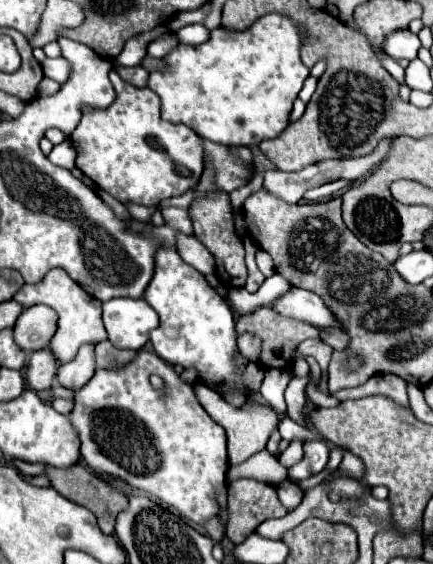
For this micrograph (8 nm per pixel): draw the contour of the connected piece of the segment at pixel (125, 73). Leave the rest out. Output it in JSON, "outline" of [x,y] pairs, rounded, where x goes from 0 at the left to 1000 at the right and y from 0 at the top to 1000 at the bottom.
{"outline":[[[261,110],[261,121],[266,121],[266,128],[275,128],[275,135],[279,135],[289,145],[298,145],[298,149],[307,149],[307,152],[321,152],[321,156],[335,156],[335,152],[339,152],[344,128],[339,128],[330,117],[289,121],[289,117],[270,117],[270,113]]]}

